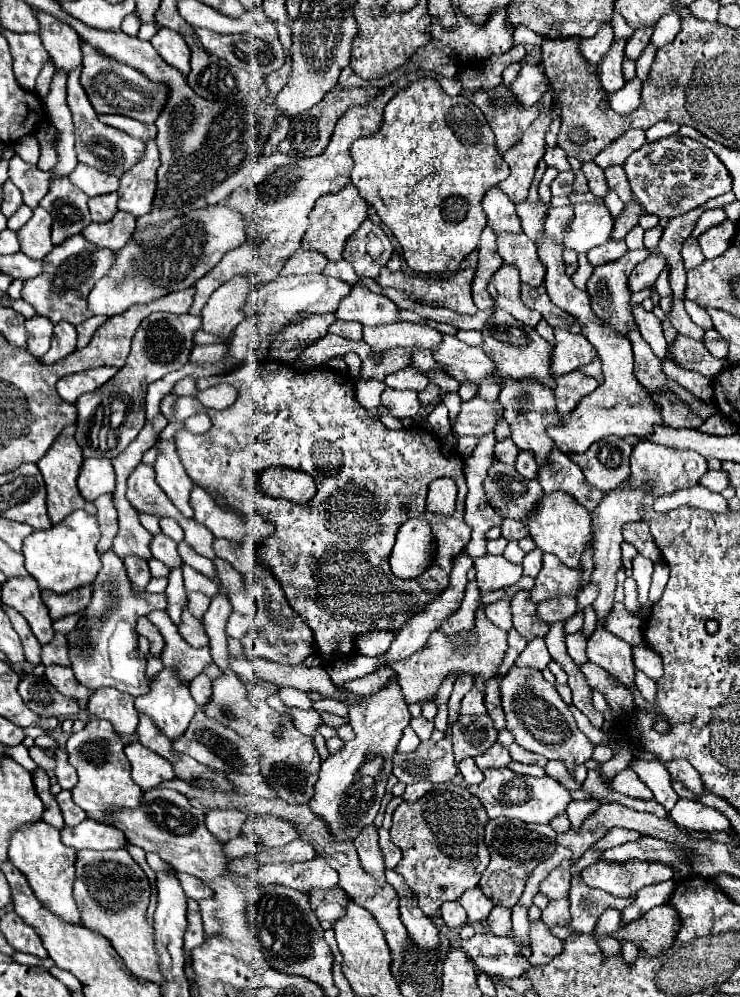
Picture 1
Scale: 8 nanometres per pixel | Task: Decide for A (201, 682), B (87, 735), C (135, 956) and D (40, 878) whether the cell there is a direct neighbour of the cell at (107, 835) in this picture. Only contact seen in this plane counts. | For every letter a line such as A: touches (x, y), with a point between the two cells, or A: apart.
A: apart
B: touches (97, 819)
C: touches (100, 850)
D: touches (66, 843)

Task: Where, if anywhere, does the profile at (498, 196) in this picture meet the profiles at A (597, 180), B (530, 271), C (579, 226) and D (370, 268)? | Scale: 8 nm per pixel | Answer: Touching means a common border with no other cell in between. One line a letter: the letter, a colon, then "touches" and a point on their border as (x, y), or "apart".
A: apart
B: touches (509, 233)
C: apart
D: apart

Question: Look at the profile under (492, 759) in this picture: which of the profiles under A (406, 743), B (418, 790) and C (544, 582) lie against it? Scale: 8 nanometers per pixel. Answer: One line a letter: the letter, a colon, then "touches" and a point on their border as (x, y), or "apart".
A: apart
B: apart
C: apart

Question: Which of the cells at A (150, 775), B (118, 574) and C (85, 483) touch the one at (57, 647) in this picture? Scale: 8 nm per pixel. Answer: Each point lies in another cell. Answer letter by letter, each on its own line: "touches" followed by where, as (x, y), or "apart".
A: apart
B: touches (67, 650)
C: apart

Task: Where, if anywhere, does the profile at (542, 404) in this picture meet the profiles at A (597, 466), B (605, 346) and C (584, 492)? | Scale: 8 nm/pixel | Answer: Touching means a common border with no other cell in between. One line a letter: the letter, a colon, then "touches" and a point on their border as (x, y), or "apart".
A: apart
B: touches (550, 435)
C: touches (548, 458)

